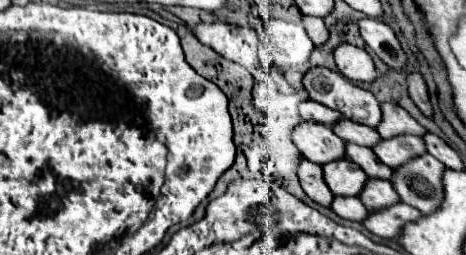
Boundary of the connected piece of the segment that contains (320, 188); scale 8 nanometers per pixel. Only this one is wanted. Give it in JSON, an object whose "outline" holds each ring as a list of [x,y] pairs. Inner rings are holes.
{"outline":[[[302,160],[300,168],[298,168],[298,178],[300,184],[304,188],[304,192],[318,204],[322,206],[330,206],[334,200],[334,194],[330,192],[330,188],[326,186],[326,182],[322,180],[322,168],[310,160]]]}

